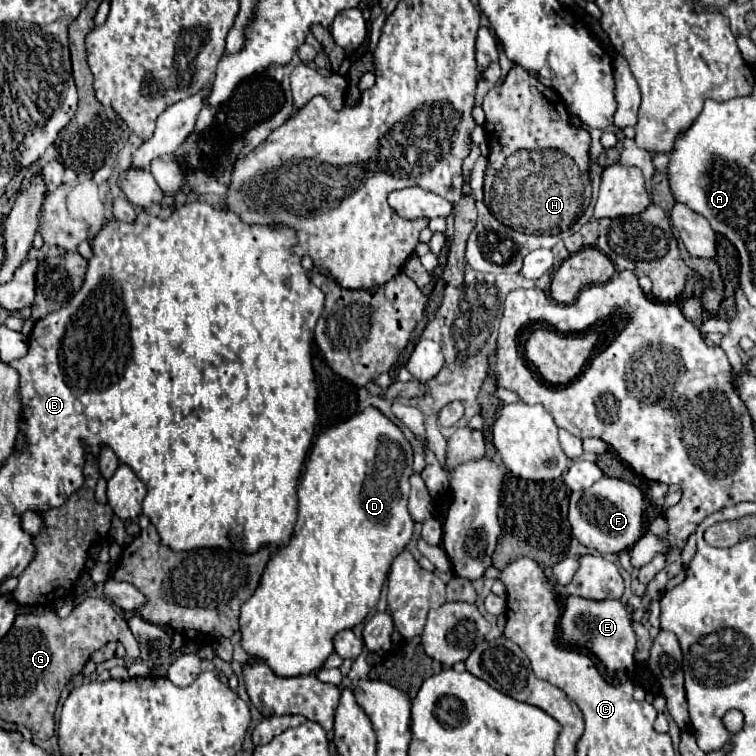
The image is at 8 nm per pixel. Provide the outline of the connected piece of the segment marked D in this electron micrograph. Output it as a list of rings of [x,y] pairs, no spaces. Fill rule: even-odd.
[[[368,408],[362,414],[356,414],[350,420],[346,420],[346,422],[342,422],[338,426],[332,426],[332,428],[324,430],[318,436],[318,440],[316,440],[316,444],[314,444],[314,448],[310,452],[306,470],[304,470],[304,474],[300,478],[300,486],[298,486],[298,520],[294,524],[294,532],[290,536],[290,542],[274,550],[274,554],[268,560],[266,570],[262,574],[260,586],[256,588],[252,598],[248,598],[248,602],[244,602],[244,606],[240,608],[240,632],[242,632],[240,646],[242,646],[244,652],[248,652],[252,662],[262,662],[262,664],[270,666],[270,670],[276,676],[280,676],[280,678],[294,678],[294,676],[304,676],[304,674],[308,676],[312,672],[318,672],[324,666],[324,662],[328,660],[328,656],[334,652],[332,638],[340,630],[354,628],[356,624],[360,624],[368,616],[368,612],[378,604],[380,590],[382,590],[384,578],[388,576],[392,560],[406,548],[406,544],[412,540],[412,534],[414,534],[414,522],[412,522],[412,518],[408,514],[408,508],[406,508],[408,494],[410,494],[410,484],[408,484],[410,474],[412,474],[412,446],[406,442],[406,438],[398,430],[398,426],[392,424],[376,408]]]

